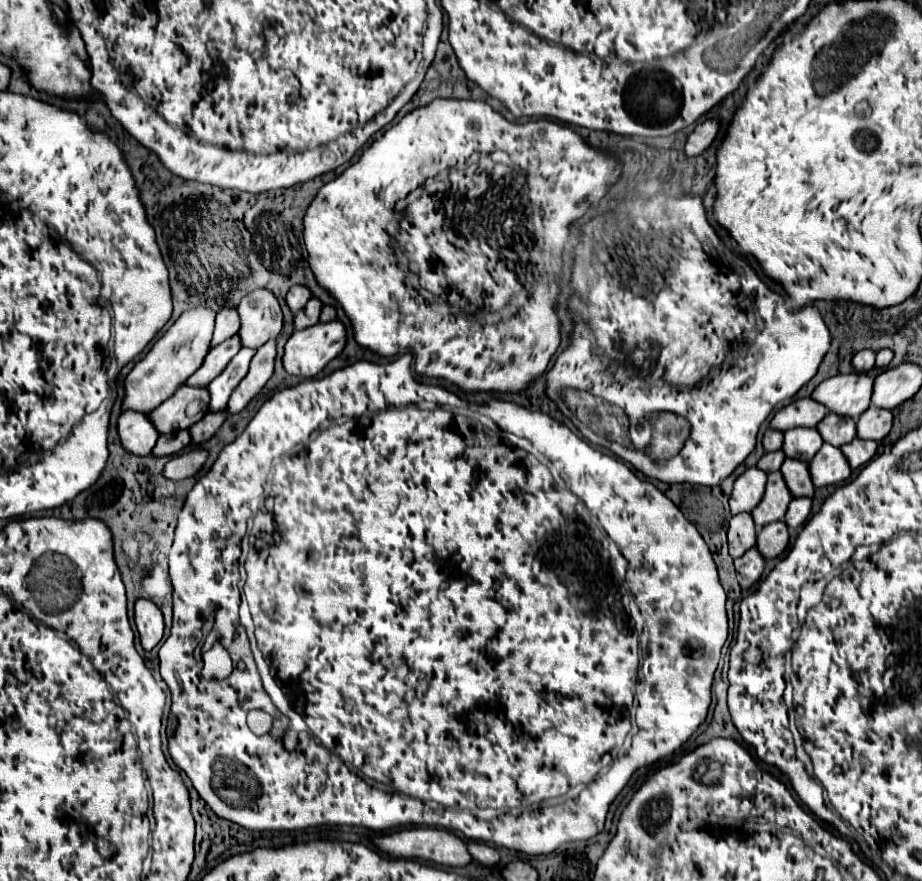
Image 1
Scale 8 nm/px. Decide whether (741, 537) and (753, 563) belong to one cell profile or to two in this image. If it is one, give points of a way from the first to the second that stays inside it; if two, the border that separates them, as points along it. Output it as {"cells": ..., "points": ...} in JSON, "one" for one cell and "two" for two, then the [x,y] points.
{"cells":"two","points":[[733,560],[736,560],[738,557],[743,557],[746,551],[755,548]]}

